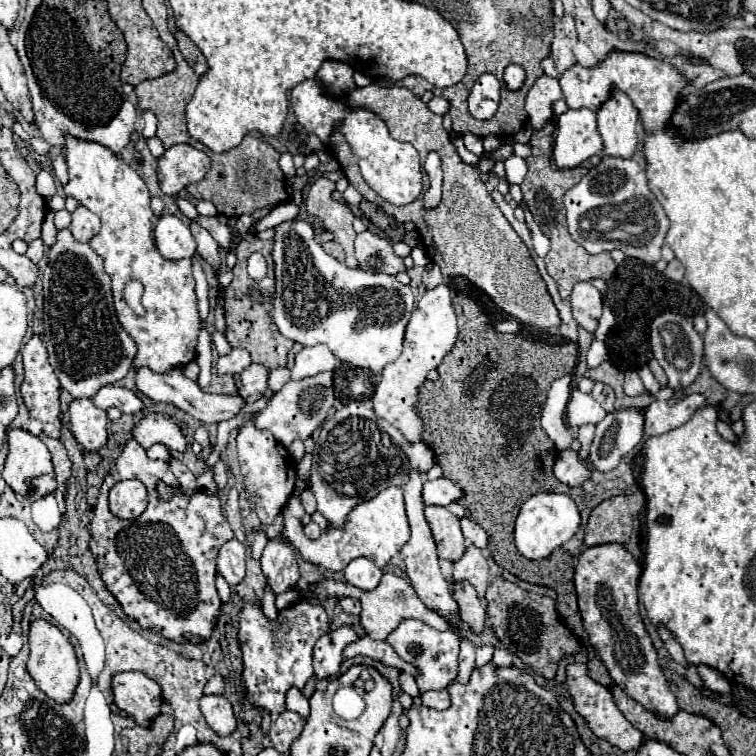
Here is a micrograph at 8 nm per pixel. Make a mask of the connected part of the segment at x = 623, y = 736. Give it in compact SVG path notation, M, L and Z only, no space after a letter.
M569 663L567 669L567 681L565 681L565 687L571 695L571 701L573 701L573 707L575 711L587 721L589 729L593 731L595 737L607 741L609 745L621 749L621 751L639 751L639 747L645 743L645 737L639 729L635 729L627 719L625 715L619 711L619 707L615 705L613 701L613 695L607 687L595 683L589 673L587 673L587 665L585 663Z

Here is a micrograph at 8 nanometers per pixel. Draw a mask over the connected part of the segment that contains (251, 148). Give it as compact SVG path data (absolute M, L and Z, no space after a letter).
M245 135L241 145L227 153L217 155L209 149L205 153L211 159L211 171L199 183L189 185L189 193L197 201L201 199L211 201L221 215L225 217L239 217L245 213L249 215L255 209L261 209L265 205L277 205L289 199L285 191L285 177L279 167L281 153L273 149L267 141L255 135Z

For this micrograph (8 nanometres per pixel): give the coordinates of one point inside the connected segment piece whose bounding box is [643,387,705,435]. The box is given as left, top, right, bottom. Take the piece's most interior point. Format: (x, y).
(659, 417)

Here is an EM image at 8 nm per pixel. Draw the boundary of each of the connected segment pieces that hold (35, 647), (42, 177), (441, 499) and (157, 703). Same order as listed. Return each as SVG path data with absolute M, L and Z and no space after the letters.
M35 619L35 621L31 621L31 627L29 627L29 645L31 645L31 655L27 661L27 671L33 677L33 681L37 683L37 687L57 703L71 701L73 691L79 683L77 655L75 655L71 641L49 621Z
M41 169L41 173L37 175L37 191L45 201L49 201L55 195L55 177L51 175L51 171Z
M435 479L423 483L423 501L425 505L449 505L459 501L465 495L465 491L451 479Z
M139 671L117 673L111 679L115 705L135 723L147 727L161 707L161 687Z

